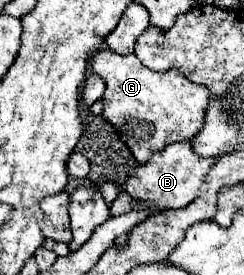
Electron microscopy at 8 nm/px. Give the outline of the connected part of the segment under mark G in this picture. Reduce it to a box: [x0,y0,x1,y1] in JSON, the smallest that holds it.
[92,48,210,162]

